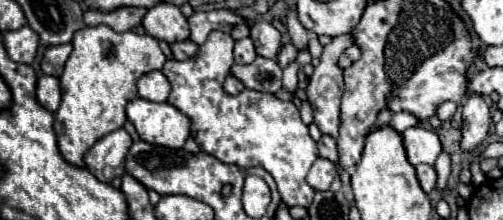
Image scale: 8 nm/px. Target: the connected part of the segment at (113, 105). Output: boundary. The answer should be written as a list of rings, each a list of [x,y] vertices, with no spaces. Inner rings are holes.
[[[83,27],[73,35],[73,51],[65,63],[63,75],[59,77],[61,81],[61,105],[55,111],[55,135],[57,135],[57,145],[63,155],[63,159],[75,167],[83,167],[83,153],[91,149],[103,135],[111,133],[113,129],[121,129],[123,123],[127,121],[125,107],[131,99],[135,99],[135,83],[143,73],[163,69],[165,65],[165,55],[159,47],[159,41],[151,35],[139,35],[135,31],[125,31],[125,33],[115,33],[111,27]]]

